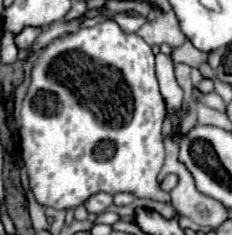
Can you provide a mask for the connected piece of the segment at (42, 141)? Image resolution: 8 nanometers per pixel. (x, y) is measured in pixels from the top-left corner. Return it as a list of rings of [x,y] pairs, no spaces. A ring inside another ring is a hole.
[[[103,20],[103,22],[99,22],[99,24],[91,26],[91,28],[79,28],[77,32],[55,38],[51,44],[47,44],[43,48],[39,58],[33,62],[31,84],[29,84],[29,90],[27,90],[23,106],[21,106],[21,128],[19,128],[21,158],[23,158],[23,164],[27,168],[29,186],[33,190],[33,194],[35,194],[35,200],[39,204],[43,204],[43,206],[51,206],[51,208],[57,208],[57,210],[77,208],[89,196],[93,196],[97,192],[107,192],[107,194],[129,192],[135,198],[147,198],[147,200],[155,200],[155,202],[169,202],[169,194],[163,192],[159,188],[159,184],[157,184],[157,174],[159,174],[159,170],[163,166],[163,158],[165,158],[163,134],[161,134],[165,114],[167,114],[165,100],[163,100],[163,96],[159,92],[159,84],[157,84],[157,76],[155,76],[155,56],[151,52],[151,46],[143,38],[139,38],[137,34],[123,32],[119,28],[119,24],[113,22],[113,20]]]

